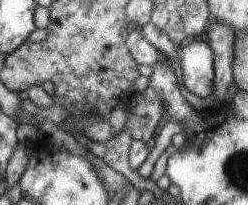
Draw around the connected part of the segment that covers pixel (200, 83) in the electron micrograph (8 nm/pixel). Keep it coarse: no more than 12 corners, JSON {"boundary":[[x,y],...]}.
{"boundary":[[206,41],[178,47],[180,83],[198,97],[213,90]]}

